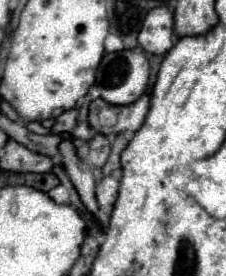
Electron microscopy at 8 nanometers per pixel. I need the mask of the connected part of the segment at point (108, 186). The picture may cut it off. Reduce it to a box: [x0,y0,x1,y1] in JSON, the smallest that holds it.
[96,176,120,214]

